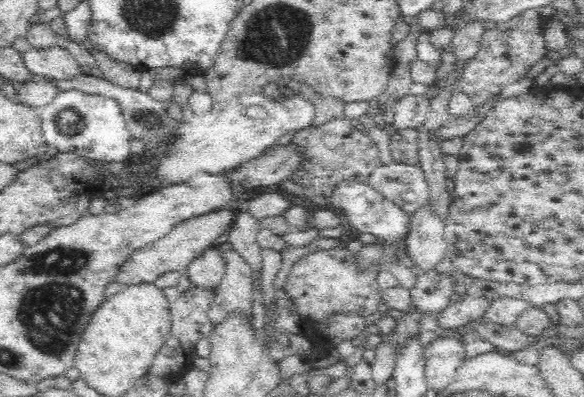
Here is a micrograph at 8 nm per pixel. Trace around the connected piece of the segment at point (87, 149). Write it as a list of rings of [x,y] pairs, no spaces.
[[[64,91],[58,93],[50,105],[39,109],[38,116],[45,143],[59,152],[100,162],[123,162],[131,155],[133,135],[128,129],[123,107],[116,98],[82,91]]]

